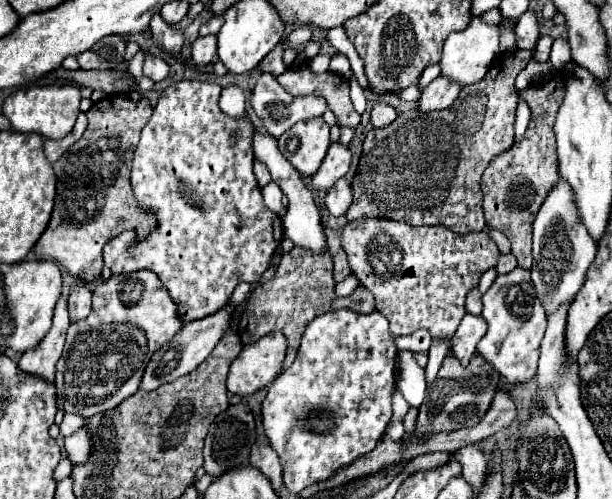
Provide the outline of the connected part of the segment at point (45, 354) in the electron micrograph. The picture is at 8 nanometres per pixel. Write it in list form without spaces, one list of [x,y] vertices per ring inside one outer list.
[[[61,297],[55,307],[53,327],[41,341],[41,345],[29,353],[23,353],[19,359],[19,369],[23,373],[33,373],[35,377],[41,377],[43,381],[53,383],[55,381],[55,367],[61,359],[65,335],[69,327],[69,315],[67,315],[67,299]]]

